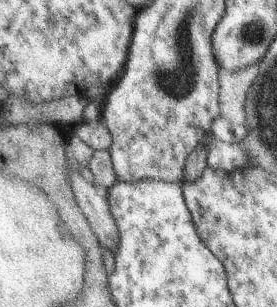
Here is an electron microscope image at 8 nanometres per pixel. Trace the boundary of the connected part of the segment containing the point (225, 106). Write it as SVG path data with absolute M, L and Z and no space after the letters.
M258 60L258 62L252 62L248 66L245 65L242 68L229 71L221 67L218 62L216 63L216 68L218 68L218 100L220 100L219 118L226 118L226 120L230 120L230 122L234 122L238 126L247 126L245 110L246 94L253 80L257 77L259 64L260 62Z

